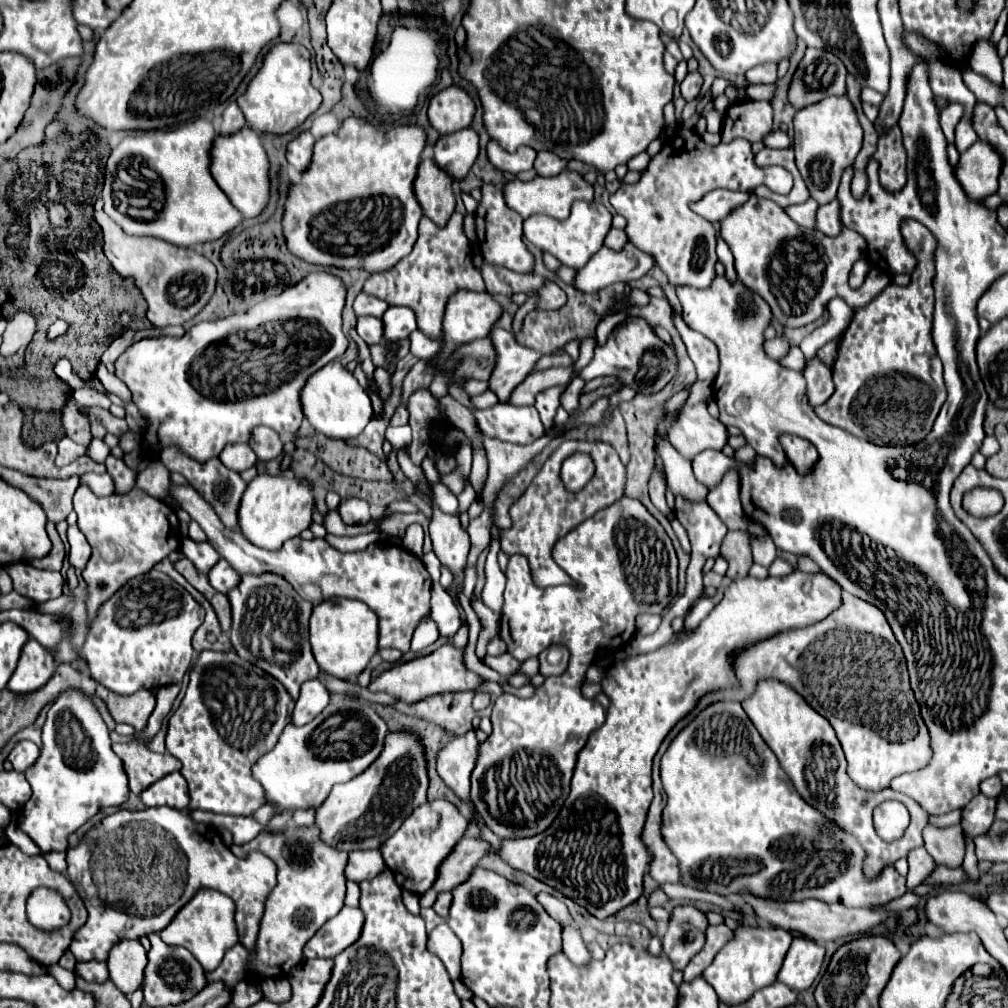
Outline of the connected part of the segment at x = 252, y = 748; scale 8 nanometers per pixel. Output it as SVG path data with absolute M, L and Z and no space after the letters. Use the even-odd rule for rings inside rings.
M202 652L190 670L190 684L178 710L168 720L166 750L182 762L180 774L188 782L190 810L208 810L214 814L252 816L264 804L264 790L252 778L250 766L276 746L282 728L290 722L294 700L286 688L256 666L244 666L234 652Z

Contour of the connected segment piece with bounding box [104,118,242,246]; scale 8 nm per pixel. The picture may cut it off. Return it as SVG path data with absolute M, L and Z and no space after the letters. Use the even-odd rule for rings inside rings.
M198 118L178 128L138 132L134 136L126 138L118 148L114 148L110 158L118 160L122 156L140 156L162 178L166 198L162 212L158 212L154 220L146 222L146 220L134 220L130 216L122 216L112 206L112 196L104 194L104 210L122 226L124 232L132 236L154 236L176 246L194 246L194 244L216 240L242 222L242 214L232 206L232 202L220 190L220 186L214 182L208 170L210 166L208 150L216 136L216 130L210 120Z

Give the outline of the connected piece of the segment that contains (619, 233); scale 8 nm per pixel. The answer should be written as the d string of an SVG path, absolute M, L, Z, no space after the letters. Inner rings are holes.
M610 228L608 236L606 236L606 246L612 248L612 250L622 250L622 246L628 242L628 236L624 230L618 230L618 228Z

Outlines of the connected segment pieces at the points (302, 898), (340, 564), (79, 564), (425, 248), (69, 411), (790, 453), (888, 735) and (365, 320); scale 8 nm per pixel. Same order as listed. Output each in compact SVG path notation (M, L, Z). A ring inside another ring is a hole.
M316 826L310 828L288 828L284 834L258 834L254 840L242 846L230 848L238 858L248 856L252 850L266 854L278 868L278 884L272 888L264 902L264 916L260 920L260 932L256 938L256 956L248 956L242 944L230 948L222 964L206 972L206 982L220 980L234 988L240 980L250 974L258 978L288 978L288 972L302 960L302 948L314 932L328 922L344 906L346 878L344 866L348 852L326 846L318 840ZM248 960L256 960L256 968L248 968Z
M172 484L172 496L180 502L182 510L186 510L190 518L202 526L208 542L224 560L228 560L228 564L232 564L238 574L258 576L260 572L276 572L312 604L338 596L362 600L378 616L378 646L396 648L400 652L410 650L410 638L416 624L430 612L432 580L422 561L403 546L394 542L374 542L360 552L338 552L324 538L302 540L296 536L280 550L266 552L250 544L242 532L224 526L220 516L216 516L216 510L192 486Z
M70 526L68 528L68 542L70 542L70 556L68 556L70 564L74 568L84 568L84 564L88 564L88 560L92 556L86 536L80 532L80 528Z
M454 212L452 218L444 228L438 228L432 220L422 218L418 228L418 240L408 256L404 260L396 262L390 270L372 274L364 282L364 292L372 294L390 306L408 306L416 314L418 330L428 336L430 340L440 344L440 352L444 352L444 328L442 328L442 316L448 296L452 296L458 288L470 288L470 290L484 290L484 280L480 276L480 270L472 264L472 246L470 240L464 234L464 216L460 212Z
M70 404L64 406L64 410L62 410L62 428L64 428L64 432L70 440L74 440L82 446L88 446L90 440L93 439L92 434L90 434L88 418L84 418L76 406L70 406Z
M784 434L784 436L780 436L780 444L782 444L788 460L792 460L792 464L796 466L798 472L806 472L816 462L818 452L808 440L804 440L800 436Z
M848 592L842 606L828 618L808 628L782 632L744 650L734 658L734 668L742 682L740 690L718 690L704 696L686 720L718 700L742 702L752 696L760 680L774 678L794 688L832 724L848 760L848 776L864 790L884 790L894 776L924 768L932 756L928 730L910 690L904 654L884 612Z
M360 316L358 322L356 322L356 330L358 330L360 338L362 338L368 346L382 342L382 320L380 320L380 318Z

